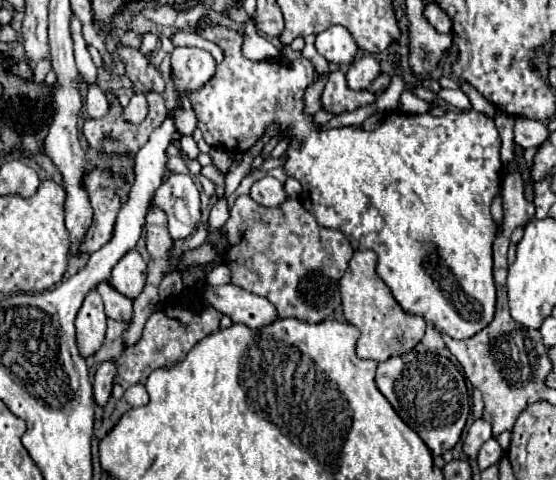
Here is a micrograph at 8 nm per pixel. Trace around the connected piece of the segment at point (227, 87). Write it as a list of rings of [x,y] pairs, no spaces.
[[[202,17],[198,23],[198,35],[216,43],[222,53],[224,53],[224,61],[216,65],[216,73],[212,75],[212,79],[202,87],[196,89],[192,93],[188,93],[188,99],[194,107],[194,111],[198,113],[198,123],[200,129],[204,133],[204,141],[210,147],[226,147],[228,151],[248,151],[252,149],[258,139],[264,137],[264,133],[268,131],[270,125],[278,125],[280,131],[286,131],[288,137],[292,137],[288,149],[286,149],[286,163],[284,163],[284,173],[288,177],[294,177],[300,181],[302,191],[306,193],[304,201],[308,211],[316,217],[318,225],[328,227],[328,229],[338,229],[342,231],[350,243],[352,249],[372,249],[374,253],[378,253],[378,263],[376,263],[376,271],[378,275],[384,279],[384,283],[390,287],[394,299],[400,303],[400,307],[410,313],[410,315],[420,315],[426,321],[434,323],[434,327],[444,333],[450,335],[452,339],[468,339],[474,337],[480,329],[484,329],[486,325],[490,325],[492,317],[494,317],[494,307],[496,307],[496,285],[494,285],[494,277],[492,277],[492,241],[496,235],[496,223],[490,215],[490,203],[492,197],[500,191],[500,135],[496,131],[494,119],[478,113],[478,111],[448,111],[444,117],[432,117],[430,113],[424,115],[406,115],[406,113],[390,113],[388,119],[382,121],[382,125],[376,131],[364,131],[362,127],[336,127],[336,129],[324,129],[320,127],[312,115],[308,115],[304,111],[304,91],[308,85],[314,83],[314,65],[304,59],[298,57],[294,59],[290,65],[282,65],[276,61],[250,61],[242,55],[242,45],[244,45],[244,35],[222,27],[222,25],[214,25],[208,17]]]

